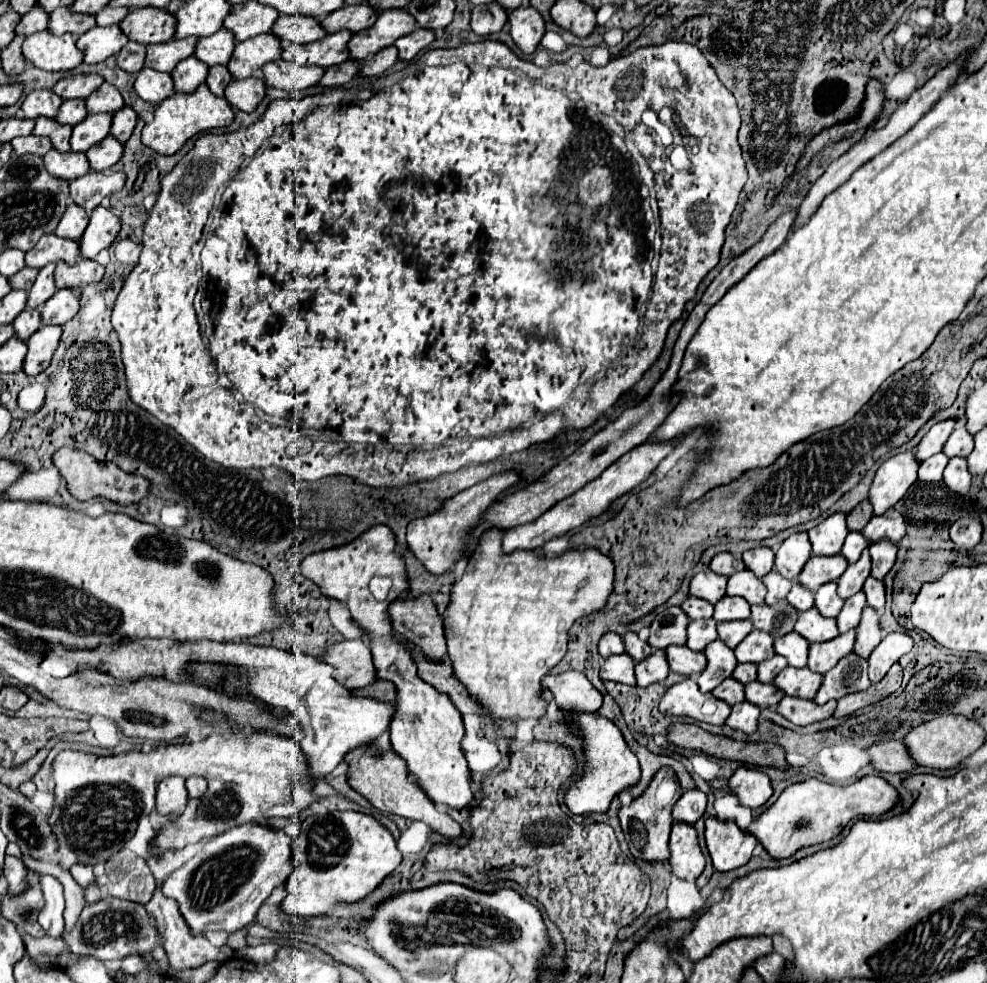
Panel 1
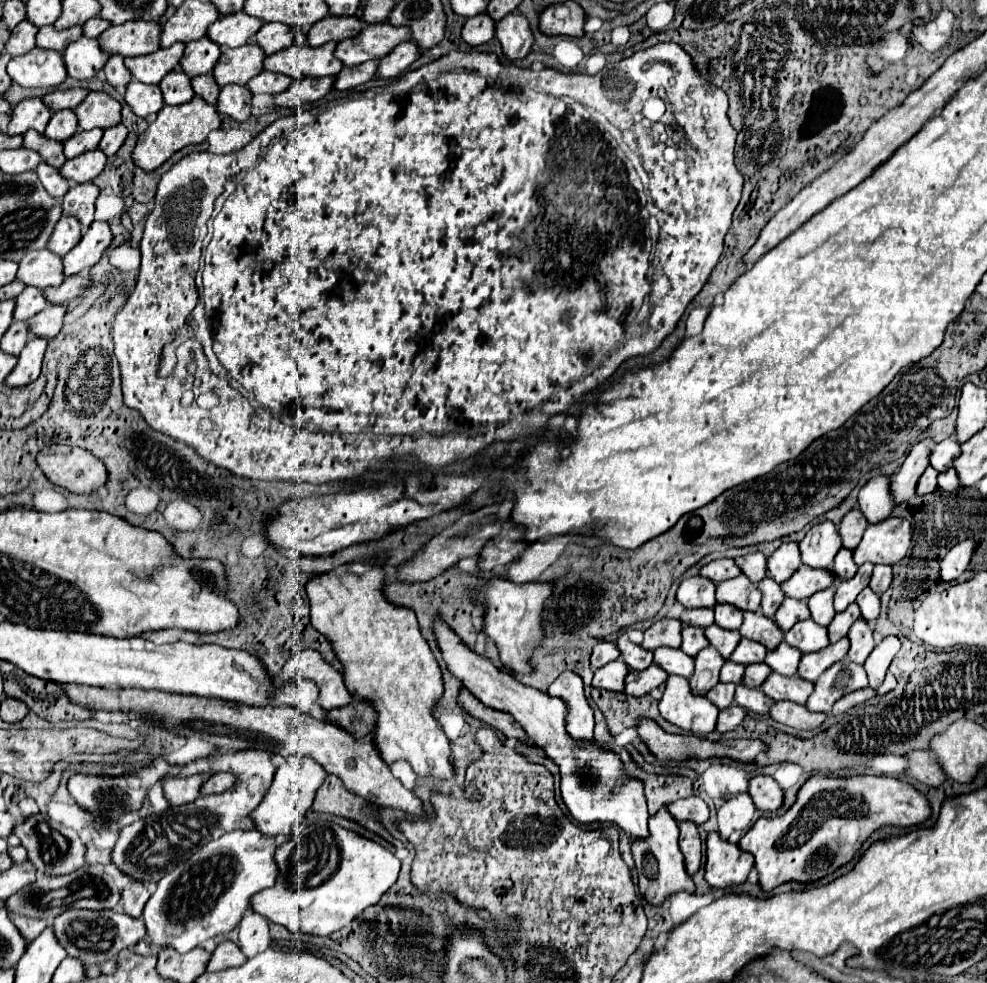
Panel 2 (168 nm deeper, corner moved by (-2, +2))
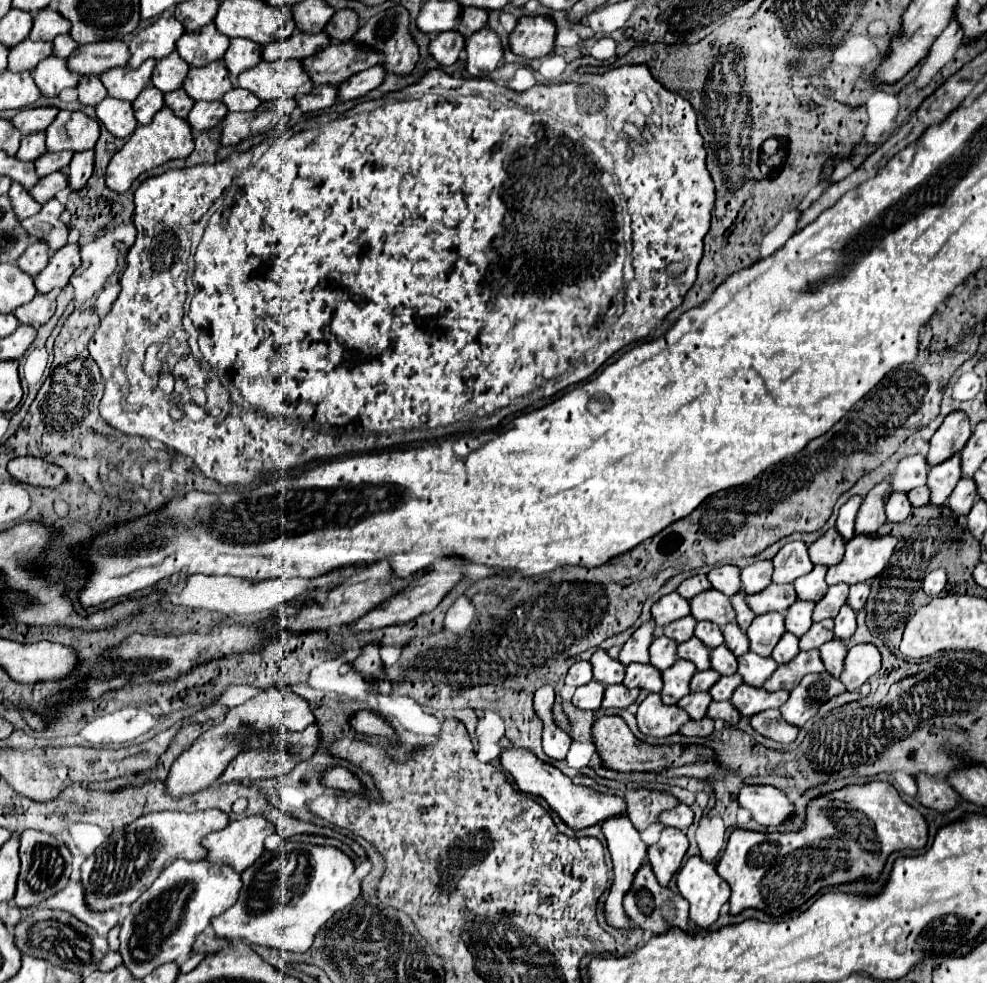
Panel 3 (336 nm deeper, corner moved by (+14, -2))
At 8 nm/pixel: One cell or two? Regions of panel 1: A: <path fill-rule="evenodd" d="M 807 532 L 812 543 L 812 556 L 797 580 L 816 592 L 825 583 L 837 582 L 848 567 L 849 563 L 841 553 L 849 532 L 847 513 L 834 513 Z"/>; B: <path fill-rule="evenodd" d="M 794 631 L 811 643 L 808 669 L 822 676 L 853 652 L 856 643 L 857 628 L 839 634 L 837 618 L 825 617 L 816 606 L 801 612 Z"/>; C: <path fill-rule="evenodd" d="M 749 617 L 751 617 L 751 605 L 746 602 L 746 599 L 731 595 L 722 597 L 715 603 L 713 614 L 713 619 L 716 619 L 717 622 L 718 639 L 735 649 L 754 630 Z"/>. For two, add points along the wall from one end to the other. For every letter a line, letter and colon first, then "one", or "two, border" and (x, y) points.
A: two, border (840, 553), (828, 555), (814, 554), (812, 556)
B: two, border (838, 634), (827, 640), (811, 643)
C: two, border (749, 618), (733, 620), (717, 622)

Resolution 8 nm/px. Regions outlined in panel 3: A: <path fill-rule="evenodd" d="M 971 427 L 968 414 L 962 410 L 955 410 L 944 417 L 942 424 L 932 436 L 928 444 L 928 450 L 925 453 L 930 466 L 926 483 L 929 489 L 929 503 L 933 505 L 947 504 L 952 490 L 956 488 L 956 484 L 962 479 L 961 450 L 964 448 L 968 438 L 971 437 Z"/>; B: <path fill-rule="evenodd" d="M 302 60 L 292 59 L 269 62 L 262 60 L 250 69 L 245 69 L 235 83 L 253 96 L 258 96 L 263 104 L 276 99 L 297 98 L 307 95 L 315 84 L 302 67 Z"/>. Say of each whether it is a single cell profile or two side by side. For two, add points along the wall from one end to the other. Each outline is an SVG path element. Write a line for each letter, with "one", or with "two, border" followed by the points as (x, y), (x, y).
A: two, border (960, 452), (954, 452), (946, 460), (941, 460), (930, 467)
B: one

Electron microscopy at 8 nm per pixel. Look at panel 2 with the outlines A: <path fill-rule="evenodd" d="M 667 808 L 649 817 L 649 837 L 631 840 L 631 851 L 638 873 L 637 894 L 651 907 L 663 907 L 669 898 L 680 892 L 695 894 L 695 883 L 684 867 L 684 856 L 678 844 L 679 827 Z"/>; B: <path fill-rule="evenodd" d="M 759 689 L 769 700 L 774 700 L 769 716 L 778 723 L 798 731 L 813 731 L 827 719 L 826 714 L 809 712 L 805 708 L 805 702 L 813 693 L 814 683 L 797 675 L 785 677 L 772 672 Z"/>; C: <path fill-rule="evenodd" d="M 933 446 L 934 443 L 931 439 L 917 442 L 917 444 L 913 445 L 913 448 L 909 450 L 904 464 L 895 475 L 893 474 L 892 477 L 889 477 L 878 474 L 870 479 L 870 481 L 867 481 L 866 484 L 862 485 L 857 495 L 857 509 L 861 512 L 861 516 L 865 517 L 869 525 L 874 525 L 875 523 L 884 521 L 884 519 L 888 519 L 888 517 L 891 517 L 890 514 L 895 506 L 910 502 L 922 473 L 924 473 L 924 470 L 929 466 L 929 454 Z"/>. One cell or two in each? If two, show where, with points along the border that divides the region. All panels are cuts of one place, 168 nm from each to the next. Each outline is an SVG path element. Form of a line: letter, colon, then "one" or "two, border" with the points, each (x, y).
A: one
B: two, border (774, 702), (789, 700), (804, 705)
C: two, border (891, 477), (888, 481), (888, 493), (895, 505)

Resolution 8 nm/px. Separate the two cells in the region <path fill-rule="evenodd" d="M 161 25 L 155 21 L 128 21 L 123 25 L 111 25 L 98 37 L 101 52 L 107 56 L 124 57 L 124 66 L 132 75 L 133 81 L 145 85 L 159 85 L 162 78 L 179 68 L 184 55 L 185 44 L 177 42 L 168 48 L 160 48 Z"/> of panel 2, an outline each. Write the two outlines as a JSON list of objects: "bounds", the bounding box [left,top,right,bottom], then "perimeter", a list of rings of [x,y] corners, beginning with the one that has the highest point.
[{"bounds":[98,21,161,57],"perimeter":[[[128,21],[123,25],[111,25],[98,37],[101,52],[107,56],[139,57],[160,48],[161,25],[155,21]]]},{"bounds":[124,42,185,85],"perimeter":[[[177,42],[168,48],[158,48],[148,55],[127,57],[124,59],[124,66],[132,75],[133,81],[159,85],[167,73],[179,68],[184,49],[185,44]]]}]

